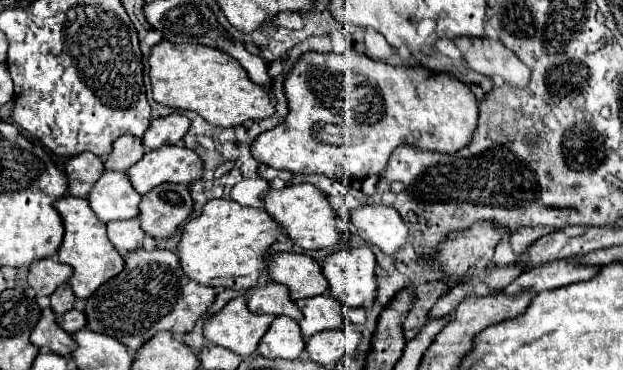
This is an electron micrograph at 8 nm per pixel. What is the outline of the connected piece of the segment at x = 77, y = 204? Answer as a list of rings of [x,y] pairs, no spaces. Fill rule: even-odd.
[[[64,195],[54,203],[54,207],[64,223],[64,239],[58,249],[58,261],[72,267],[72,275],[68,279],[70,287],[76,297],[86,299],[88,295],[92,295],[92,291],[96,291],[96,287],[100,287],[100,283],[106,283],[112,275],[118,275],[122,271],[124,259],[108,241],[106,225],[96,217],[86,199]]]

